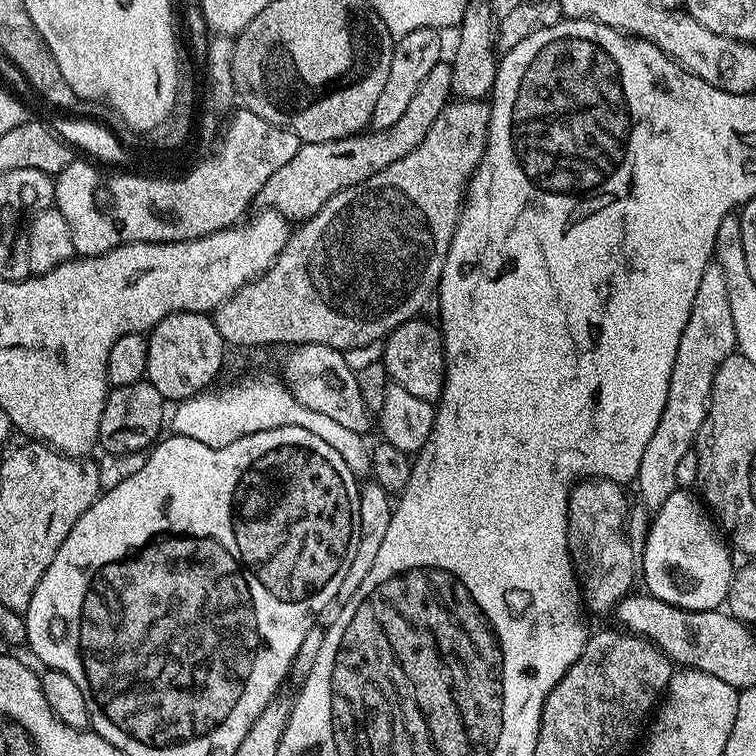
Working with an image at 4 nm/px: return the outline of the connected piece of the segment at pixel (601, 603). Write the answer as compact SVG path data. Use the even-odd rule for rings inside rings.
M582 480L575 484L572 493L568 499L568 549L572 555L572 568L576 572L576 581L580 584L580 599L583 600L585 609L589 613L597 612L598 615L604 616L611 613L625 596L633 591L632 583L638 580L638 556L632 553L632 544L628 541L628 536L624 533L624 523L628 520L628 500L624 497L625 489L619 484L615 484L613 480Z

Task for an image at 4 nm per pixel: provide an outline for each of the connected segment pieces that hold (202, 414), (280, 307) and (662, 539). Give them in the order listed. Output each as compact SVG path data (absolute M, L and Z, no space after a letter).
M248 376L229 388L217 387L205 390L199 396L191 396L189 400L181 400L170 412L171 431L178 436L194 438L198 442L206 442L206 446L221 448L230 446L238 438L246 438L246 434L258 434L262 430L274 430L278 426L302 426L302 430L310 430L310 434L318 434L322 442L334 446L338 454L342 454L342 462L350 466L357 478L364 478L372 470L372 454L369 445L364 445L365 437L354 430L346 430L338 422L326 418L326 414L318 414L306 406L299 404L294 394L284 385L283 379L272 376Z
M453 99L442 110L442 114L438 114L438 118L434 121L434 126L430 126L426 138L422 138L422 142L418 142L418 146L414 146L414 150L410 150L410 154L398 158L398 162L390 162L390 166L386 166L386 170L378 170L378 174L366 178L366 182L362 182L358 186L350 186L346 190L334 194L334 198L330 198L326 202L326 206L322 206L322 210L318 210L316 216L303 221L297 227L300 229L297 232L295 229L289 235L288 242L278 254L278 258L258 279L251 280L249 284L243 284L230 299L218 305L214 319L218 334L222 334L225 345L232 347L233 344L236 348L264 348L267 344L284 344L283 346L317 344L341 350L361 348L367 344L383 341L384 337L394 331L399 324L423 313L420 311L423 310L424 303L431 296L433 299L434 293L440 287L442 266L446 262L446 254L450 250L450 242L454 238L456 223L460 221L460 209L466 199L468 182L476 173L476 168L479 166L488 145L489 122L490 107L484 100Z
M678 490L653 516L644 540L644 556L642 552L642 584L644 580L647 595L688 612L719 609L728 599L734 552L701 497L692 490Z

